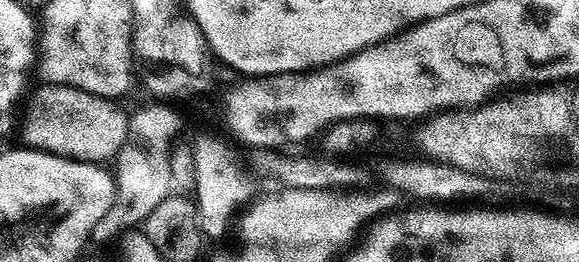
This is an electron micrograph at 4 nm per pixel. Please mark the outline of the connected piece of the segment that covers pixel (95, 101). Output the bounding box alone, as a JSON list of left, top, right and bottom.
[18,83,130,165]

